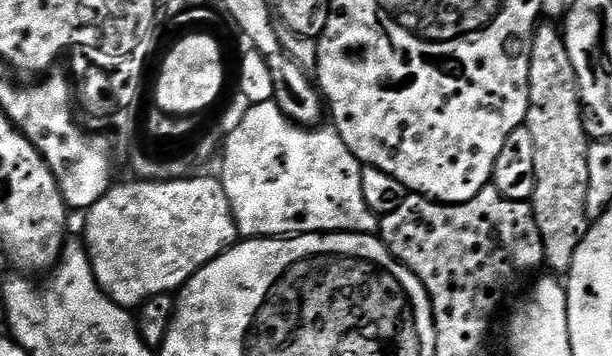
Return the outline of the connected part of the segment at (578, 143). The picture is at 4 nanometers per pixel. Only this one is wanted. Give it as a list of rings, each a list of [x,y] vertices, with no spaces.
[[[552,22],[541,23],[532,33],[526,126],[530,130],[530,138],[534,138],[536,185],[530,203],[534,210],[534,218],[538,222],[538,230],[542,234],[544,263],[549,273],[567,274],[574,262],[574,254],[590,227],[590,221],[586,215],[586,186],[590,182],[590,170],[586,170],[586,154],[590,137],[584,128],[580,87],[578,78],[574,74],[574,62],[570,62],[563,31]]]

